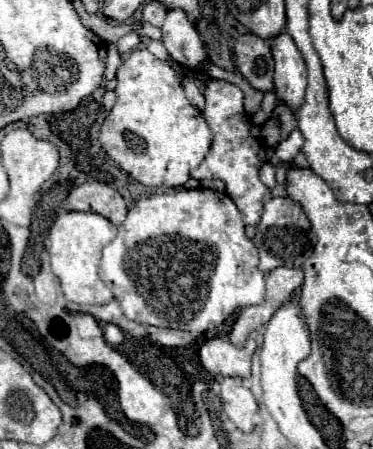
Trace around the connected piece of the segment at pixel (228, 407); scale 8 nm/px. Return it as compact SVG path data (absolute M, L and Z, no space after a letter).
M238 377L224 379L220 399L224 403L224 411L230 417L230 421L234 421L240 431L252 433L254 431L252 417L258 413L258 403L254 399L254 393L242 385L242 379Z

